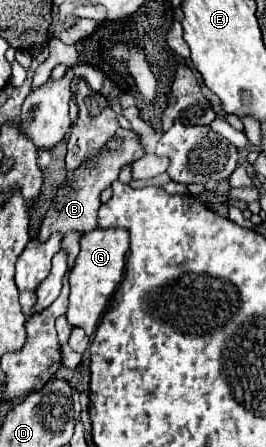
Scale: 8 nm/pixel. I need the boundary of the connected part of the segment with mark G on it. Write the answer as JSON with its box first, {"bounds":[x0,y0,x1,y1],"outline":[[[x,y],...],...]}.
{"bounds":[66,227,128,335],"outline":[[[96,227],[88,233],[80,235],[80,255],[76,257],[76,263],[70,271],[70,305],[66,311],[66,319],[72,327],[82,327],[86,335],[94,335],[98,321],[122,281],[124,265],[126,265],[126,251],[128,251],[128,231],[126,229],[102,229]]]}

